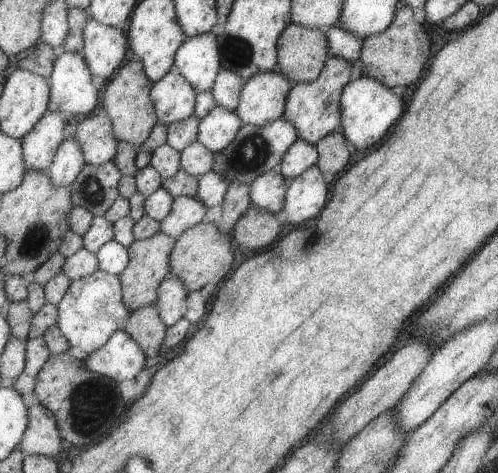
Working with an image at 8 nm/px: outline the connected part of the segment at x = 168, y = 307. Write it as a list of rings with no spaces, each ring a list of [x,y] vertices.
[[[170,276],[162,283],[158,294],[156,306],[164,324],[169,328],[179,323],[189,308],[189,289],[178,277]]]

